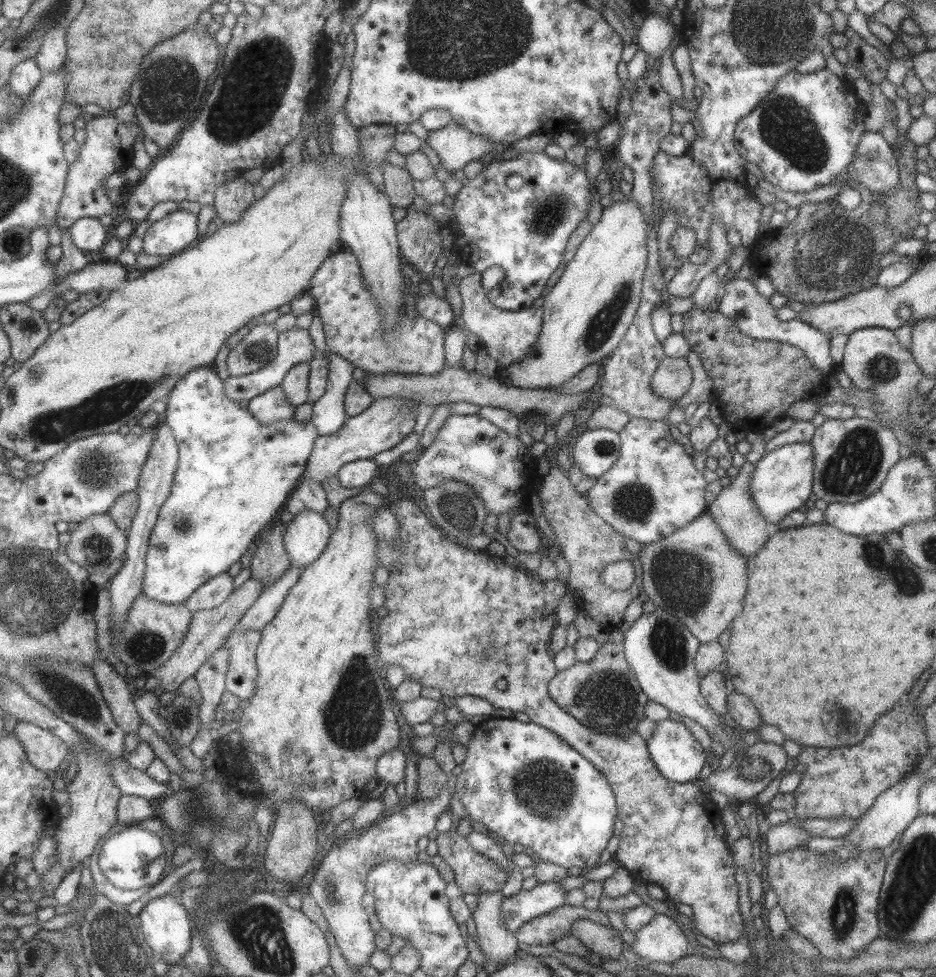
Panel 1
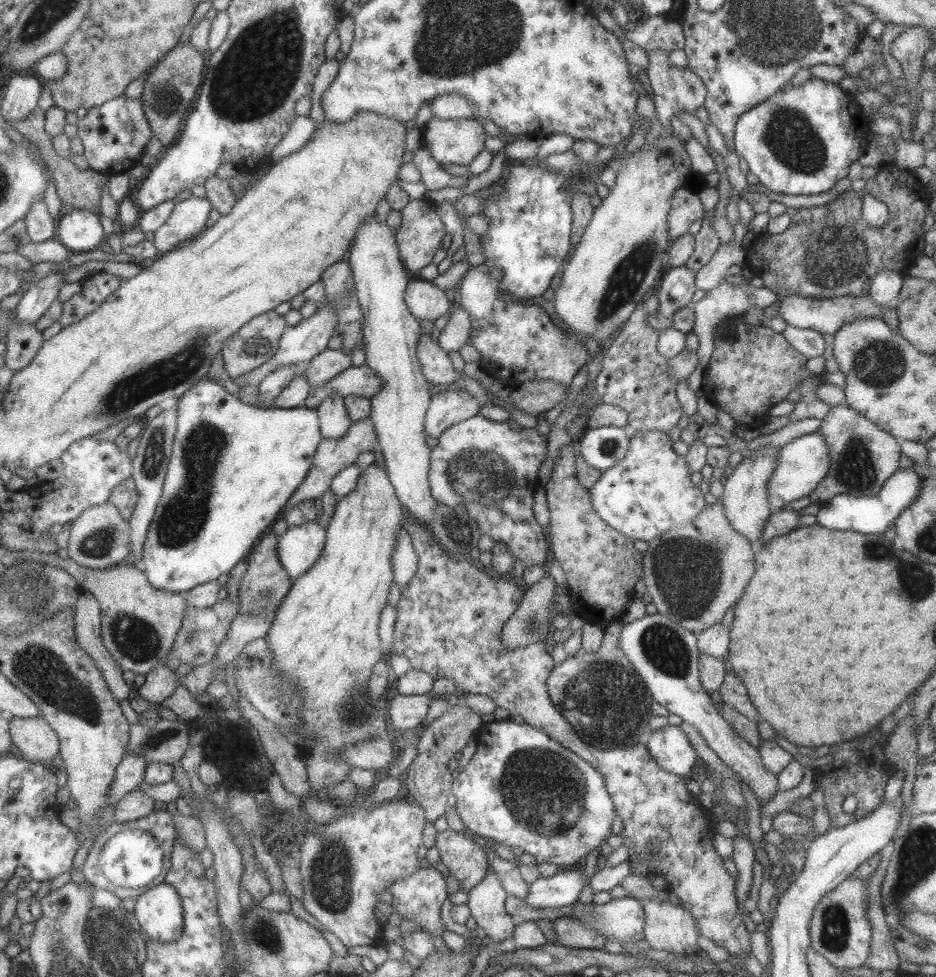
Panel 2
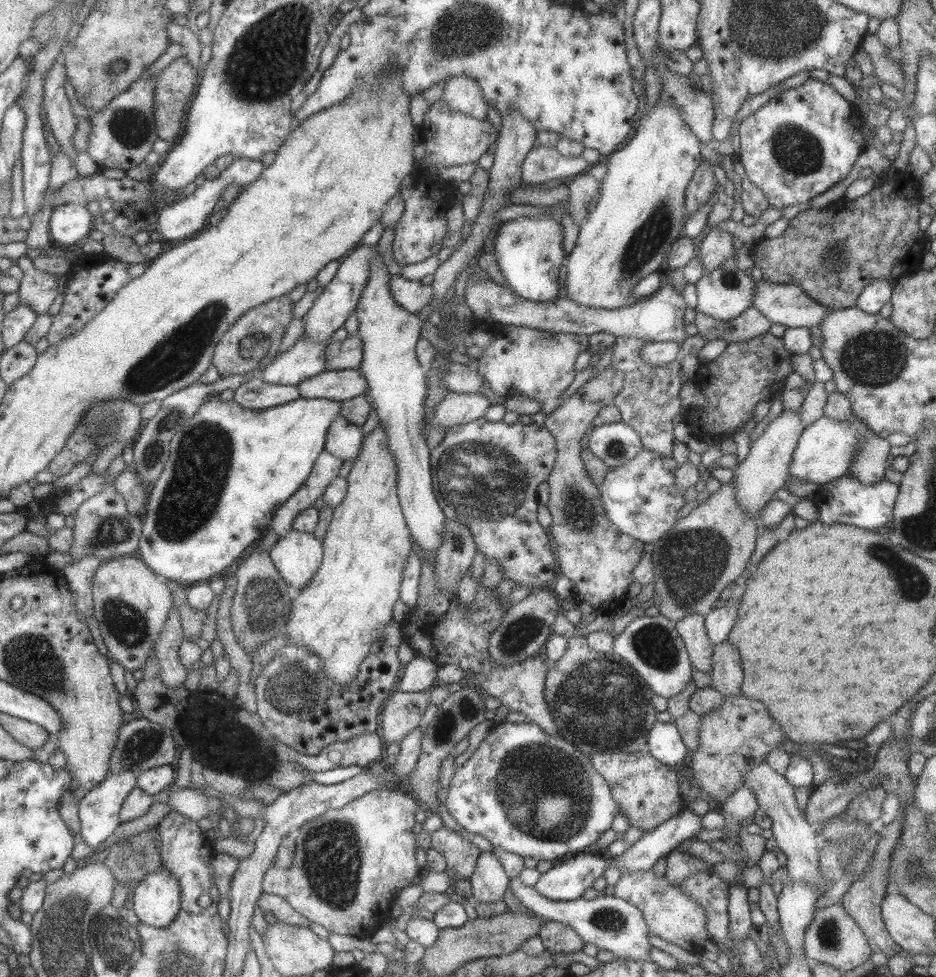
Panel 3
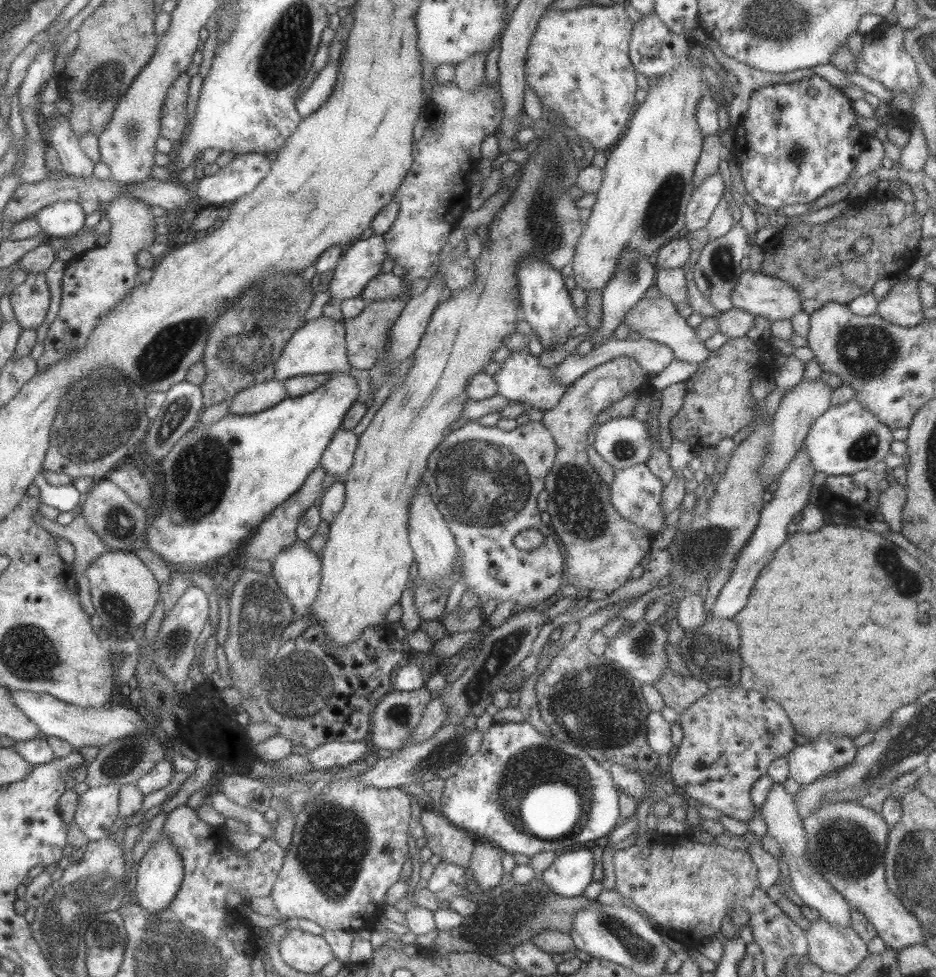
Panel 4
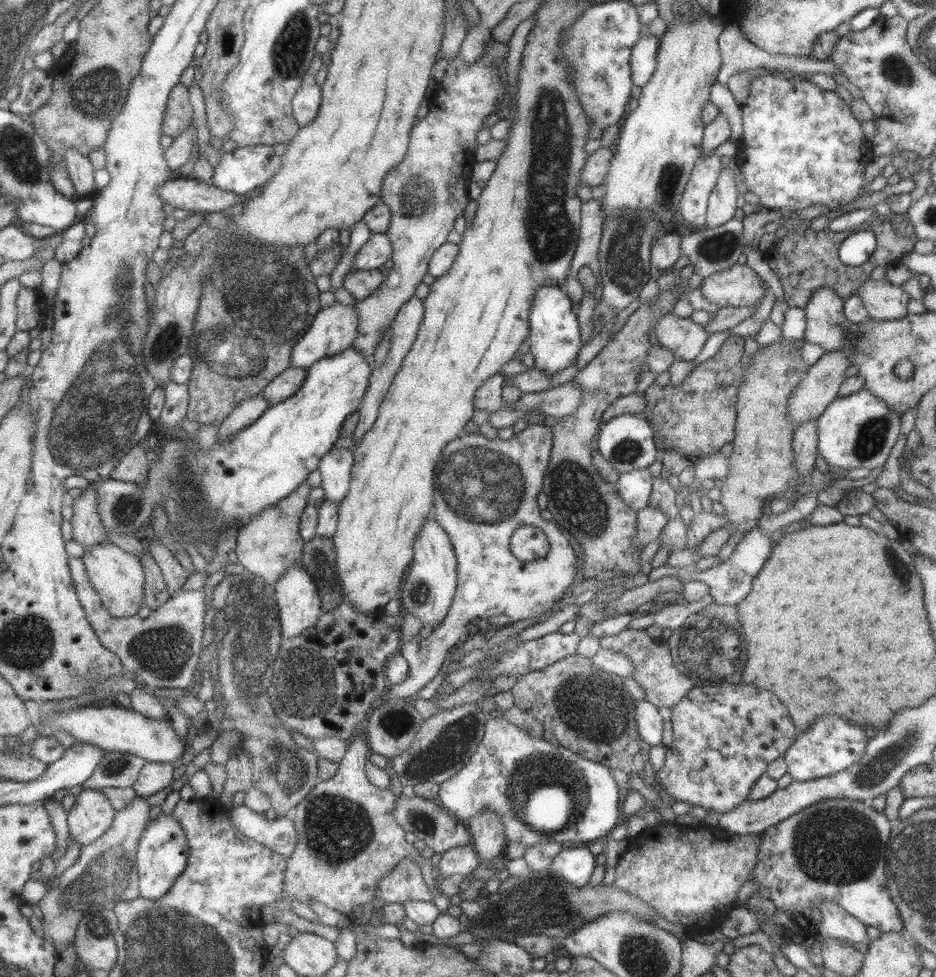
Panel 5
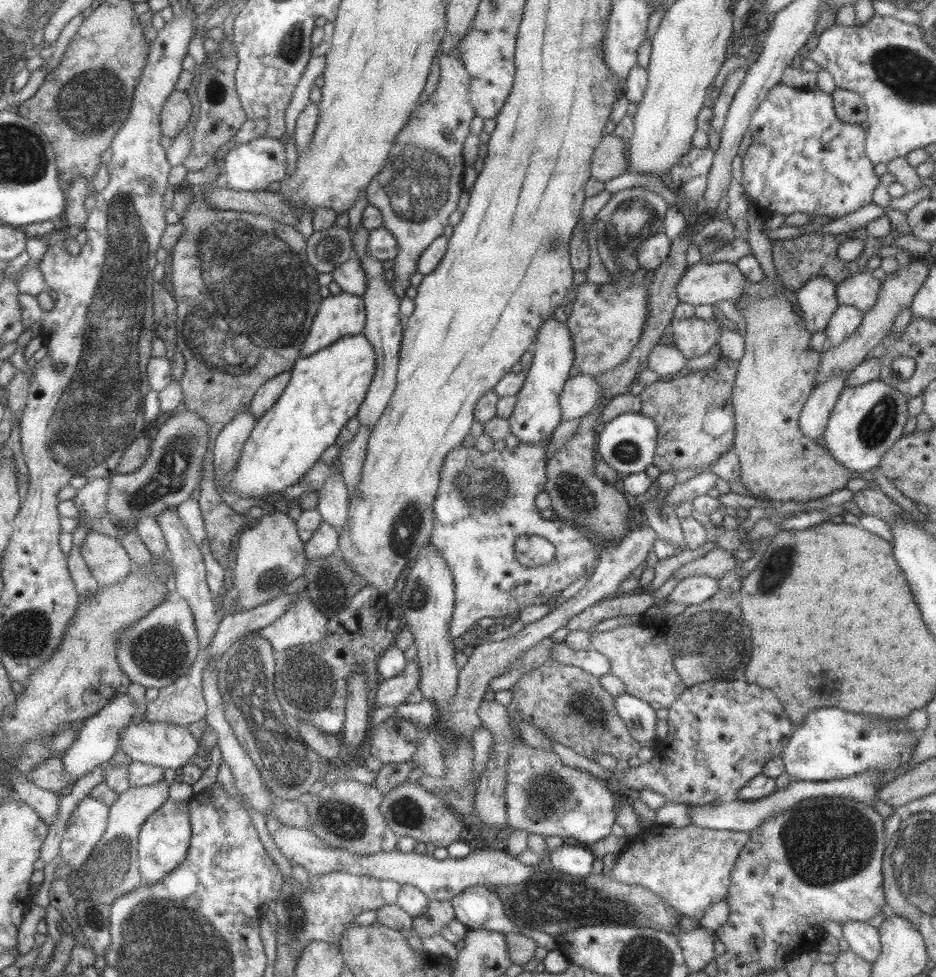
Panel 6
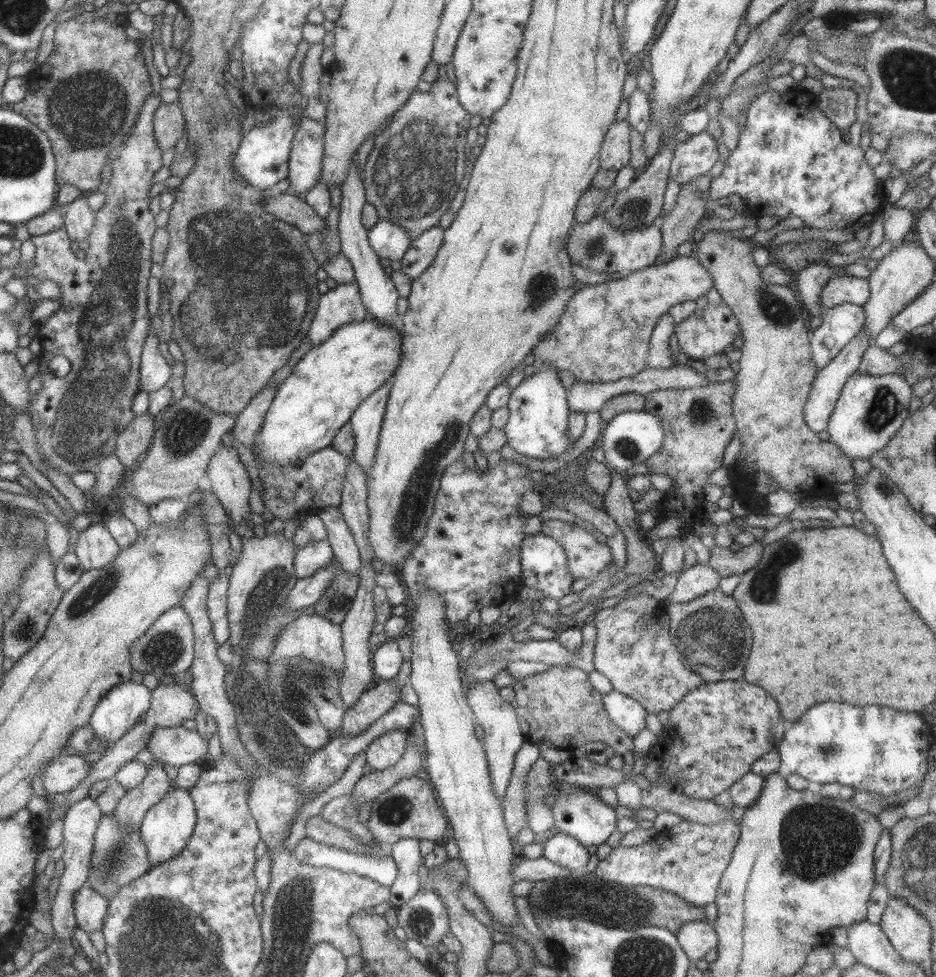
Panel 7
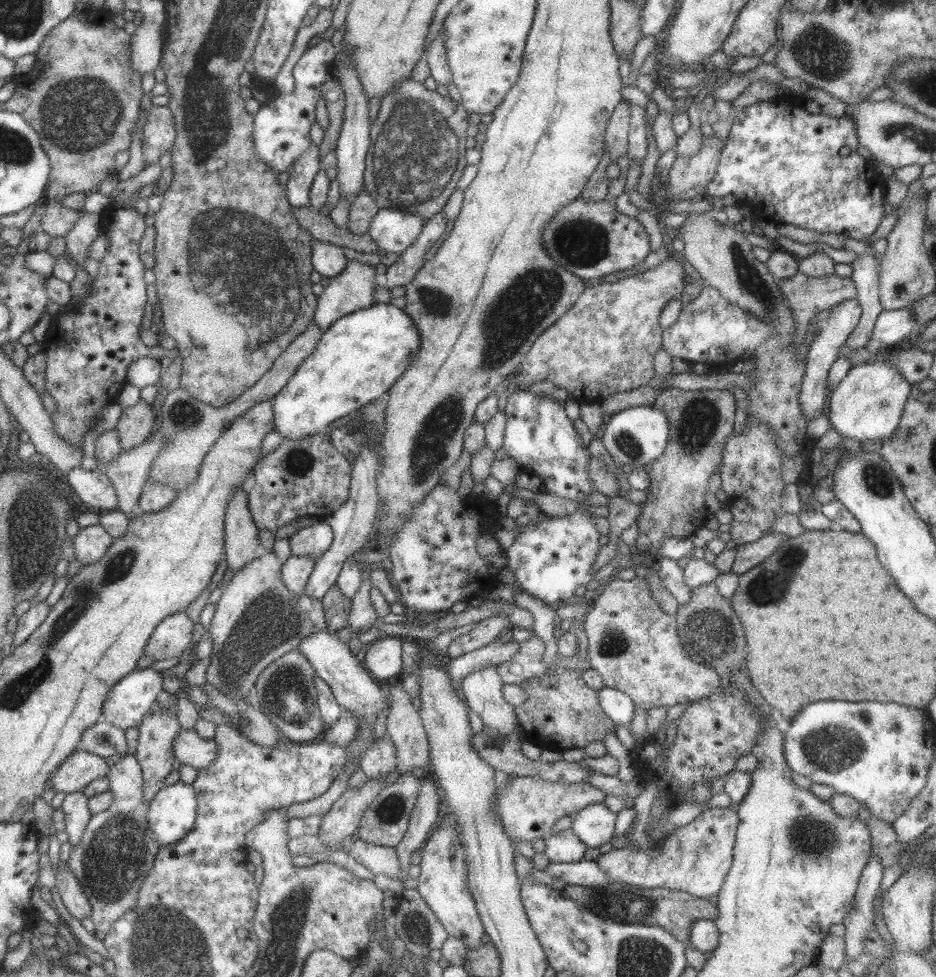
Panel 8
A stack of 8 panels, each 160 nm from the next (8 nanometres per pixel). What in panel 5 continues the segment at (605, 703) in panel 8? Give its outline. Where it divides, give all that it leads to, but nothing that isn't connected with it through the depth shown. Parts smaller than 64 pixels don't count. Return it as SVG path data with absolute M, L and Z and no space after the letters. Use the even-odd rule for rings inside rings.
M645 699L635 701L634 711L634 726L636 734L649 746L662 744L662 718L658 714L658 709L653 707L650 702Z

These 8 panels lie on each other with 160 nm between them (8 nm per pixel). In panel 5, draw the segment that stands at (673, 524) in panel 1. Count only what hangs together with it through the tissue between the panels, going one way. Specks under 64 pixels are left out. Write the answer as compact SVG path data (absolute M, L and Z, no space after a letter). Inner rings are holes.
M635 469L620 473L614 488L623 504L636 512L648 508L647 500L651 494L652 481L653 477L647 469Z

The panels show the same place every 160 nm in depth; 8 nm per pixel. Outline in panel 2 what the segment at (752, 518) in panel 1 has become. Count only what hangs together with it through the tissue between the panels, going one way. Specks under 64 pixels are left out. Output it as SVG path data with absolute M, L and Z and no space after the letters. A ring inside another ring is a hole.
M760 448L755 454L751 454L749 458L743 458L736 465L733 472L726 477L723 484L723 494L718 499L719 504L723 506L723 512L731 526L747 537L751 544L758 542L759 534L767 522L768 516L771 514L769 502L767 502L767 483L771 479L771 473L775 469L775 461L779 455L779 448Z

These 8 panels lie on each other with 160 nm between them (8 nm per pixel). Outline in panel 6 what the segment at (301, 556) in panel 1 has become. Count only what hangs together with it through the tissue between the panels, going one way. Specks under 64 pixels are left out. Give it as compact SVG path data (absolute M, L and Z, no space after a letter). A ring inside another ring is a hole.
M304 591L290 607L271 624L260 628L256 634L267 640L274 652L298 644L320 644L328 633L328 618L319 612Z

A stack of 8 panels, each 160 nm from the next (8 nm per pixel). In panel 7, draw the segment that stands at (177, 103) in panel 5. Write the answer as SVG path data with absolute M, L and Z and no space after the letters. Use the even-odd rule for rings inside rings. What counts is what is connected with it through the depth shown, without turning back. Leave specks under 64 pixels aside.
M163 103L153 111L152 137L159 150L169 150L183 134L184 120L177 103Z

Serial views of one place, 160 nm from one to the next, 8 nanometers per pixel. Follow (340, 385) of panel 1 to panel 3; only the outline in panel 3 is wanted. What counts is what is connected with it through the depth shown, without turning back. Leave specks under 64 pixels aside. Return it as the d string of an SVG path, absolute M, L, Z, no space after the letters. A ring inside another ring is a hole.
M338 412L338 417L327 429L324 450L341 461L351 461L362 446L361 428L347 422Z

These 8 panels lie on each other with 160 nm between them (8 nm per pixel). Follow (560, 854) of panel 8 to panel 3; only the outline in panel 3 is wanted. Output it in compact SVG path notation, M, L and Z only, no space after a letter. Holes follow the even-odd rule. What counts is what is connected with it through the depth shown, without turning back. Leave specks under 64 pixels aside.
M575 853L554 862L549 870L540 873L533 888L549 900L575 900L593 886L608 865L609 860L602 860L599 855Z

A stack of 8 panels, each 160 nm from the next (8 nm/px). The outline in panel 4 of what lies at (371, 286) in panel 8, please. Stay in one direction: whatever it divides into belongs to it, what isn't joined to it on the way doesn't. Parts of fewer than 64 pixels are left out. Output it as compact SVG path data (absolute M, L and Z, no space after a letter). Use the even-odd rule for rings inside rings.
M321 316L315 320L305 321L305 324L291 335L278 360L275 361L274 378L282 381L290 376L323 375L337 371L346 372L355 377L359 387L359 398L370 397L368 373L359 372L348 363L343 321Z

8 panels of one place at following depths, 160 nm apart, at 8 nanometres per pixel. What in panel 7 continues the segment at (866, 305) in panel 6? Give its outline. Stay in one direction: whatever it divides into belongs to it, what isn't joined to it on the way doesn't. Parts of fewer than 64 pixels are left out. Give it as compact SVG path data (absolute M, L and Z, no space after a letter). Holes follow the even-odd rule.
M836 274L823 285L818 296L818 304L825 310L843 303L863 306L869 295L867 278Z

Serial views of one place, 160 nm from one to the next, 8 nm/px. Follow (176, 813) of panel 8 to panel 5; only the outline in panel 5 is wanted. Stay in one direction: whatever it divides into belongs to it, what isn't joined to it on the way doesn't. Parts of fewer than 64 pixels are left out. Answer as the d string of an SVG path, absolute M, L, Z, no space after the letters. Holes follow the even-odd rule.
M159 813L143 829L136 846L136 867L138 874L138 896L151 902L163 896L173 884L176 876L186 865L188 857L187 836L179 821L172 814Z

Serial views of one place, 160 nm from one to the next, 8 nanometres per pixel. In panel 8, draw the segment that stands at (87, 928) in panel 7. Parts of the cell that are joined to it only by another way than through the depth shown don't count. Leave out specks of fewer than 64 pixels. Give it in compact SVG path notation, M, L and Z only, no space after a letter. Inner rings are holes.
M57 863L54 873L55 884L59 898L67 913L77 921L83 920L85 916L91 914L91 907L87 903L87 897L80 891L79 883L68 869L67 863Z

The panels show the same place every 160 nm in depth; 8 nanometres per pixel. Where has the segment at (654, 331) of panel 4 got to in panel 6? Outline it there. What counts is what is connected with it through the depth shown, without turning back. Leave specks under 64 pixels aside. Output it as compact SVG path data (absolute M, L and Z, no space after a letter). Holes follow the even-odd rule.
M686 318L685 320L670 321L667 332L673 339L673 346L686 358L705 354L719 340L719 319L701 320Z

